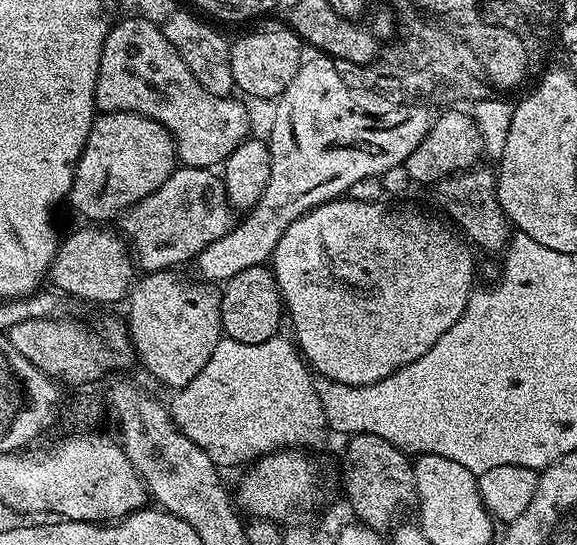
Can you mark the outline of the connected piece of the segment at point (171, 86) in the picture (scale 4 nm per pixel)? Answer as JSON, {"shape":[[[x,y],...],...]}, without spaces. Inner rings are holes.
{"shape":[[[123,19],[113,23],[102,45],[96,82],[97,112],[129,111],[153,119],[172,135],[176,143],[177,160],[183,166],[219,168],[230,157],[230,153],[234,153],[236,146],[249,138],[247,109],[236,97],[206,93],[206,89],[198,85],[194,73],[186,69],[186,61],[178,57],[178,49],[166,41],[163,30],[157,24],[155,27],[148,19]]]}

